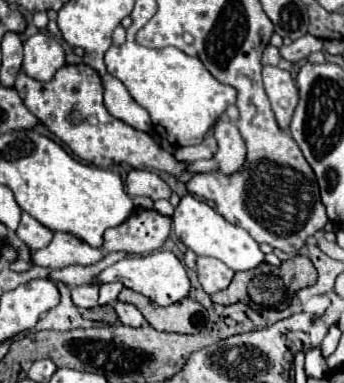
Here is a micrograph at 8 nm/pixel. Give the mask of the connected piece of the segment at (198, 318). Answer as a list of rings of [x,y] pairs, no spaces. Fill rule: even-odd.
[[[123,289],[119,293],[119,301],[135,305],[141,311],[141,315],[149,321],[149,325],[157,331],[199,333],[207,325],[207,309],[189,297],[169,307],[161,307],[137,291]]]

